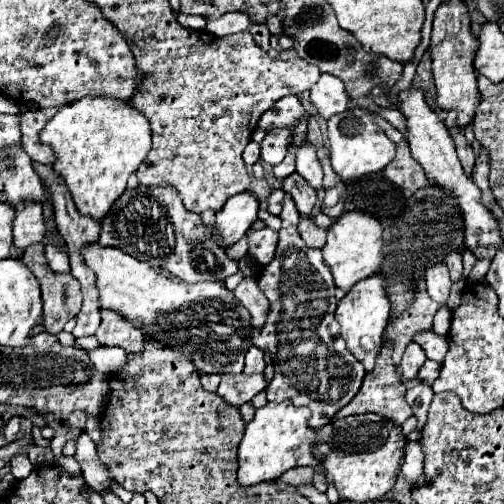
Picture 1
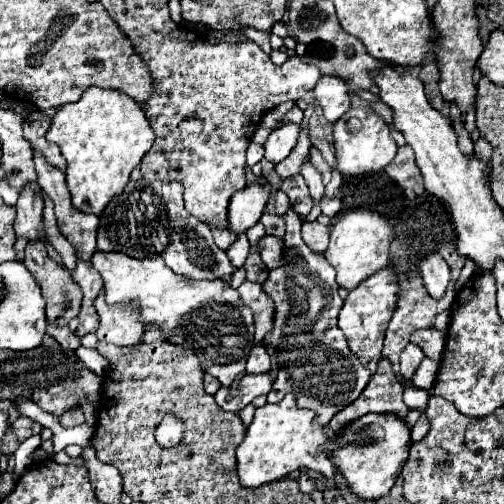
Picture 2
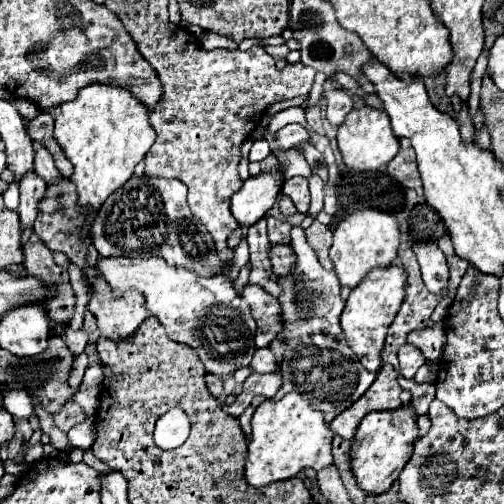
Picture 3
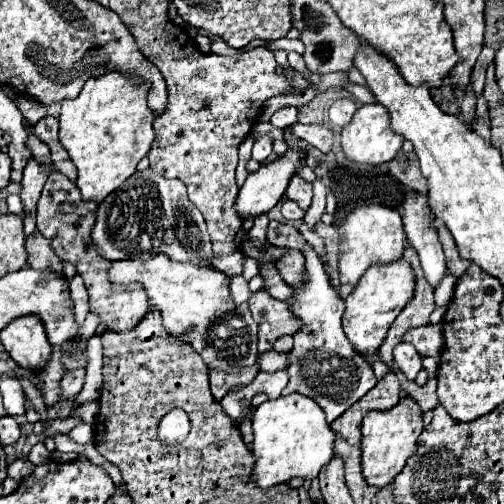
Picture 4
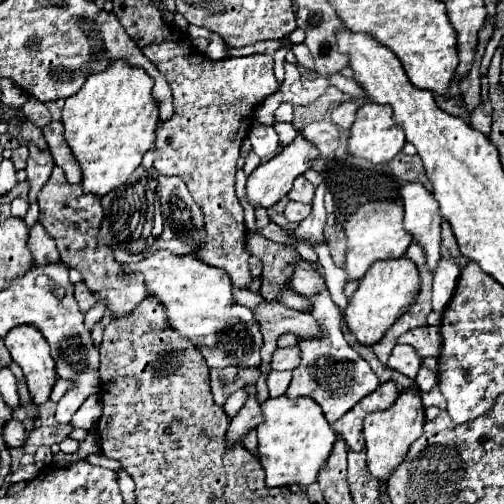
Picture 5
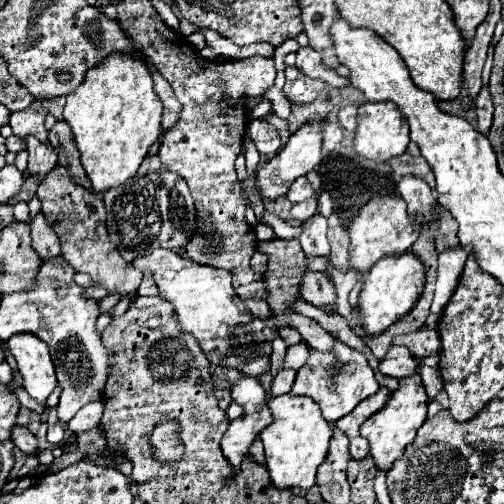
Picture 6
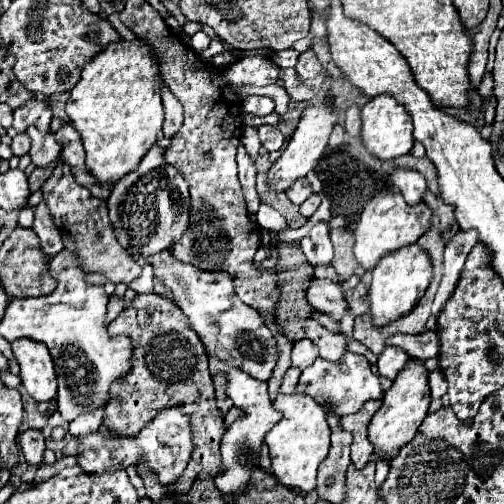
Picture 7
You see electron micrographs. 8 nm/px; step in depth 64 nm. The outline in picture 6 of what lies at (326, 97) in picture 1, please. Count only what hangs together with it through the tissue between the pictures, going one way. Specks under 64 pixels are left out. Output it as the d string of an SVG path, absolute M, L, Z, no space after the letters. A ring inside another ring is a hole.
M348 104L348 106L340 108L340 112L338 112L338 124L342 128L346 128L348 132L354 132L356 130L356 112L358 112L356 104Z

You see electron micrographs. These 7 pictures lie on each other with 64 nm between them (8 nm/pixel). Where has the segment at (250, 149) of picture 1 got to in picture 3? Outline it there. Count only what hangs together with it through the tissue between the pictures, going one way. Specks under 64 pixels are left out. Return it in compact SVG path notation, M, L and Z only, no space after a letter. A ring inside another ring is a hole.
M254 140L252 150L250 150L250 154L248 154L248 160L250 160L250 162L260 162L260 160L264 160L268 154L270 154L268 142L266 142L266 140Z

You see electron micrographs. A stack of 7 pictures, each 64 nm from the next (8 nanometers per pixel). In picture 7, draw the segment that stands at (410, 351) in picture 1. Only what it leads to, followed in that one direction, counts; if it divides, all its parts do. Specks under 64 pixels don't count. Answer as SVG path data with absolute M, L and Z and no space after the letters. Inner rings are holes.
M386 346L384 352L378 356L378 372L390 380L394 380L408 364L408 354L402 350L402 348L392 348L392 346Z

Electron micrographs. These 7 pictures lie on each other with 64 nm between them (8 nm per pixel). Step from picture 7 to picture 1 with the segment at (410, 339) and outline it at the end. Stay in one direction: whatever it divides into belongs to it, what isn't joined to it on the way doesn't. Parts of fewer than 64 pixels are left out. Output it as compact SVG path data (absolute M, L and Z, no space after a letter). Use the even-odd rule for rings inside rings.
M420 332L414 336L414 342L420 344L428 356L428 360L434 360L434 362L442 362L448 352L446 336L438 336L434 332Z

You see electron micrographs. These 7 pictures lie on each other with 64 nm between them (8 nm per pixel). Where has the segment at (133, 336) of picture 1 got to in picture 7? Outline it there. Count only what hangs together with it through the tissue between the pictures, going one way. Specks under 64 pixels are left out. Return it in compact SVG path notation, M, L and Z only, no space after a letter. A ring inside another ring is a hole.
M58 162L52 170L52 176L42 184L42 200L46 202L50 216L60 228L64 248L76 252L76 262L87 273L103 273L109 282L125 283L128 287L141 274L142 268L124 248L120 248L116 236L112 236L112 224L108 220L106 202L94 198L84 186L72 180L70 168L64 162Z

